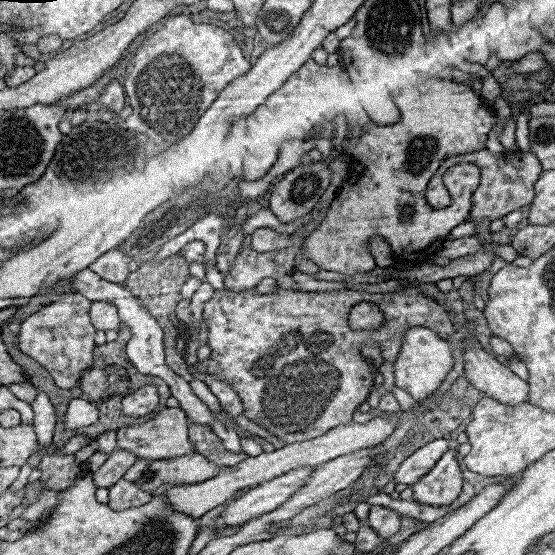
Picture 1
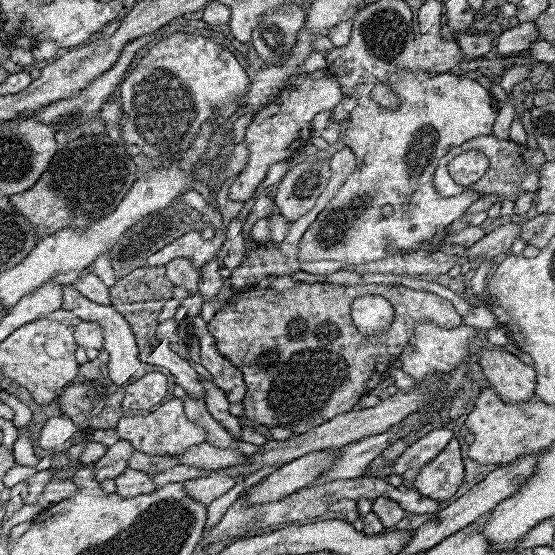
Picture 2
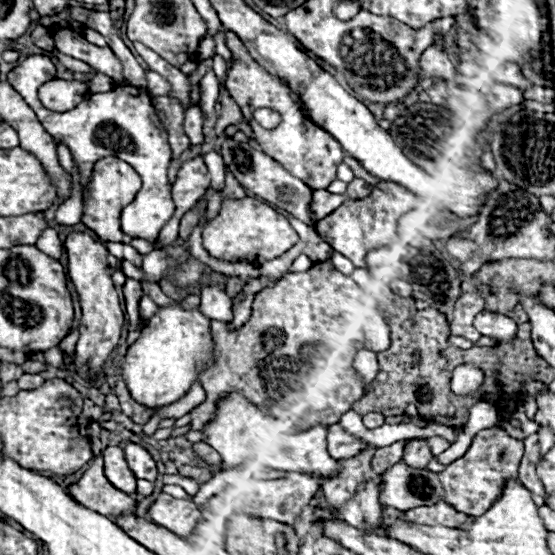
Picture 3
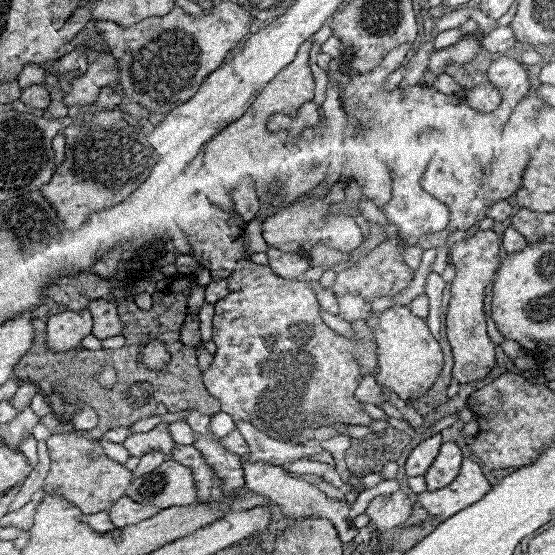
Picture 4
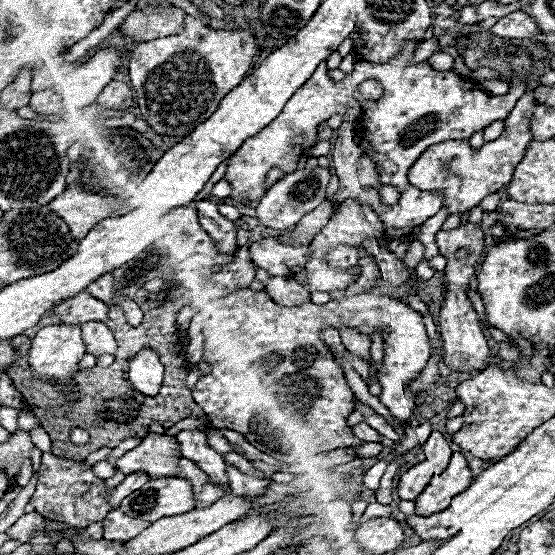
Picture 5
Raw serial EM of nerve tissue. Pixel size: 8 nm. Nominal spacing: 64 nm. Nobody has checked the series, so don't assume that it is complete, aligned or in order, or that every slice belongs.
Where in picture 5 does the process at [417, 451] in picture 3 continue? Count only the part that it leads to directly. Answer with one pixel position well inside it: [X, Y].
[131, 483]

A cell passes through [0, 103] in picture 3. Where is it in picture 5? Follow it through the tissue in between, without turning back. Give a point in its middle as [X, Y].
[466, 176]

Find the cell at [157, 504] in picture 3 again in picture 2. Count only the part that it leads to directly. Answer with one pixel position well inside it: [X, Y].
[388, 511]

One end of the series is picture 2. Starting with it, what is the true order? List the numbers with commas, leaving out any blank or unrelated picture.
2, 1, 5, 4, 3

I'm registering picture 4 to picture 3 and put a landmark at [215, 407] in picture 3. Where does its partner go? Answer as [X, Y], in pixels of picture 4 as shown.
[349, 403]

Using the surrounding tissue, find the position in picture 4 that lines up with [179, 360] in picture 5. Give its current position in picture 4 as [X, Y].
[190, 345]

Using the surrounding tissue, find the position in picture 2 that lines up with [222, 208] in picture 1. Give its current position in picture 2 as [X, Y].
[203, 226]

